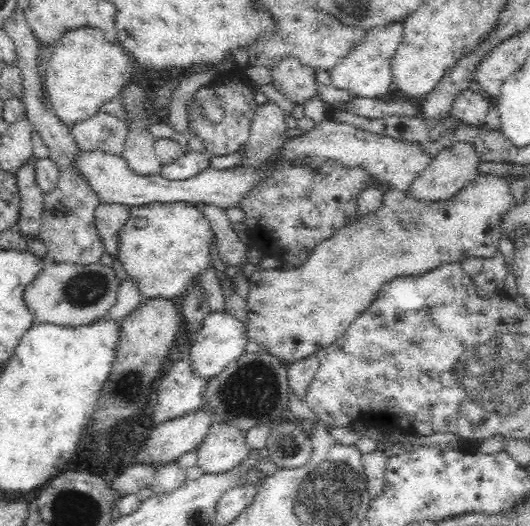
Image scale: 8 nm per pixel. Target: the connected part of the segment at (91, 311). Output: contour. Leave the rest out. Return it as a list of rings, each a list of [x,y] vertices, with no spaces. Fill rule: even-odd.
[[[45,261],[36,278],[29,282],[22,296],[25,309],[34,316],[34,324],[46,323],[68,328],[78,328],[104,316],[117,300],[119,284],[113,268],[102,263],[77,266],[71,263]]]

